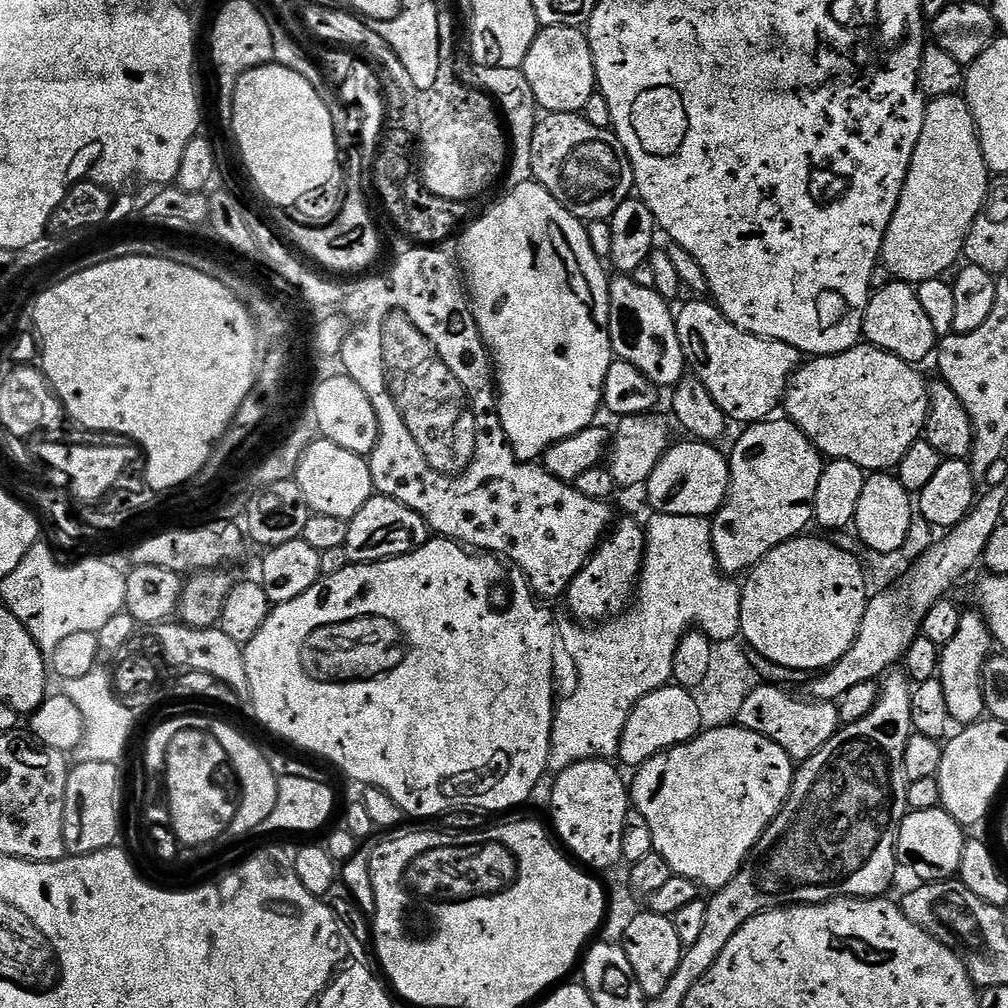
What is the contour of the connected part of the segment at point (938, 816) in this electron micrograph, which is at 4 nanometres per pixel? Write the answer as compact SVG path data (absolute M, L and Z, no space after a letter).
M943 808L909 811L900 823L896 839L896 863L901 869L913 872L920 882L948 882L960 871L966 843L965 829Z

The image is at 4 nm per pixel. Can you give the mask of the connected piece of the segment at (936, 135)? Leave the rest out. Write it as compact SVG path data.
M963 95L933 99L925 107L922 134L918 138L918 146L914 146L910 170L906 174L894 218L890 218L890 226L884 235L883 267L888 267L895 279L913 286L927 280L939 280L947 268L955 269L956 259L961 259L970 226L984 209L984 201L988 198L988 176L990 169L980 149L980 136L976 133L976 123L968 109L967 100Z

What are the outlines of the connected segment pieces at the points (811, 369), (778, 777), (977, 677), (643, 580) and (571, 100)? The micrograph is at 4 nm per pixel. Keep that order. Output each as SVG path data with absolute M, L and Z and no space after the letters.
M861 342L848 352L837 356L817 356L801 363L793 376L782 405L787 419L797 424L820 451L821 456L833 460L854 462L854 466L868 474L884 474L902 462L906 450L925 435L928 426L929 381L920 377L919 367L907 364L873 344Z
M729 726L723 728L712 728L702 731L699 736L694 737L686 744L678 745L668 751L660 752L650 758L640 767L635 769L636 777L630 780L630 804L642 818L646 818L646 823L650 825L650 831L654 837L654 852L662 858L666 858L666 866L670 866L673 876L688 878L690 882L699 884L701 889L715 894L724 888L738 874L738 870L753 855L756 843L762 838L762 834L770 826L770 822L782 810L782 806L787 802L789 794L792 792L792 777L794 775L794 762L770 738L762 734L754 734L750 730L739 726Z
M974 610L964 612L953 641L941 647L940 668L937 675L942 682L942 690L945 691L946 706L949 707L953 721L957 725L975 724L985 715L982 673L984 673L985 662L991 656L993 648L994 641L988 624L985 623L983 615Z
M656 514L646 524L644 533L644 565L640 579L634 589L634 603L619 618L596 626L589 634L592 643L592 656L596 660L604 659L604 680L593 684L585 683L575 703L564 704L563 708L554 708L552 717L552 745L548 767L553 773L574 766L583 760L612 758L619 750L619 739L623 737L623 728L630 718L632 708L644 696L667 685L672 680L674 654L678 642L686 633L697 628L705 632L709 640L735 641L740 636L740 590L741 585L720 571L716 564L716 555L712 549L712 521L703 516L671 516Z
M541 27L534 38L534 46L530 46L530 54L526 54L522 74L526 82L530 82L536 103L545 113L583 113L586 102L590 102L590 98L598 92L590 42L578 28Z

